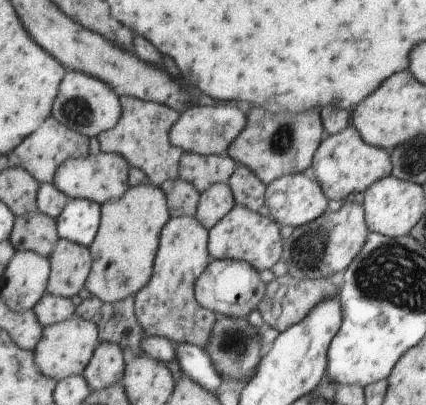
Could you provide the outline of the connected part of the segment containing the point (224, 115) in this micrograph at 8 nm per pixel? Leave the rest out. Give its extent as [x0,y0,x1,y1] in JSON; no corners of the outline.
[169,101,245,155]

